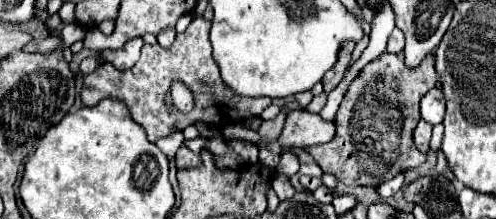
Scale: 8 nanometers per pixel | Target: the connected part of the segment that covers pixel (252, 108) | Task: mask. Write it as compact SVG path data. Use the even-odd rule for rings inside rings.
M195 17L185 33L177 33L173 45L169 49L163 49L161 45L143 45L139 61L125 71L117 71L111 63L101 63L93 73L83 77L83 89L81 89L81 101L85 107L97 105L101 99L119 99L123 101L133 119L145 127L149 141L157 141L161 137L167 137L169 133L183 131L189 125L195 123L211 123L211 125L227 125L227 123L239 123L249 119L251 115L259 115L265 107L271 105L269 97L239 97L235 95L219 75L219 67L215 65L211 57L211 43L209 43L209 27L211 21L205 17ZM173 81L181 81L189 87L193 93L195 107L189 113L179 111L175 105L167 103L167 93L171 89ZM225 119L227 123L219 123Z

